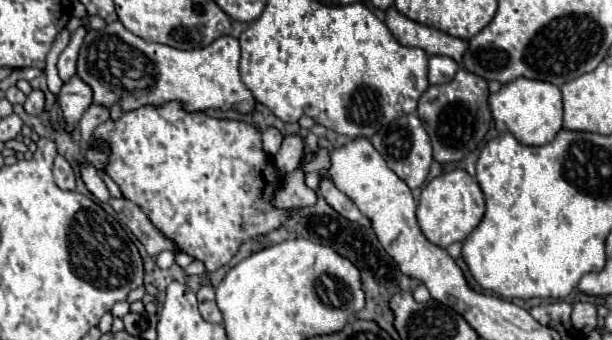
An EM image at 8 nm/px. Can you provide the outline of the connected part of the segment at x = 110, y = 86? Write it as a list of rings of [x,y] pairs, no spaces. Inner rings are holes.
[[[114,21],[114,23],[106,25],[102,31],[90,29],[86,33],[84,45],[80,49],[76,73],[92,89],[94,105],[102,105],[102,107],[110,109],[114,103],[118,103],[124,113],[136,111],[144,105],[160,107],[166,101],[178,101],[182,105],[182,109],[188,113],[200,113],[200,111],[208,111],[208,109],[218,109],[218,111],[234,109],[238,113],[252,113],[256,107],[256,99],[254,99],[252,91],[242,83],[238,63],[240,63],[240,47],[238,47],[236,37],[226,35],[226,37],[216,39],[208,47],[180,51],[180,49],[160,45],[160,43],[146,43],[144,39],[130,33],[120,21]]]

